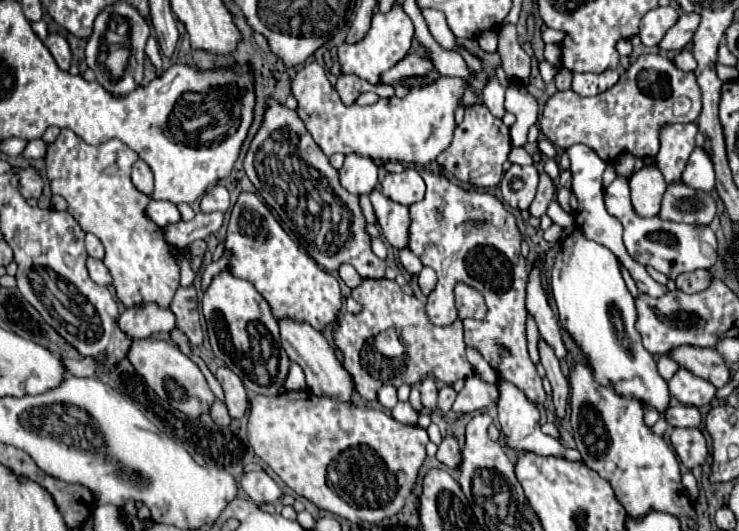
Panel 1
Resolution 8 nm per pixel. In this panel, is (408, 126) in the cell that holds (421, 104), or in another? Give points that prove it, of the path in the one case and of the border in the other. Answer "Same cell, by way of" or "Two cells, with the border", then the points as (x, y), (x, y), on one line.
Same cell, by way of (413, 114)

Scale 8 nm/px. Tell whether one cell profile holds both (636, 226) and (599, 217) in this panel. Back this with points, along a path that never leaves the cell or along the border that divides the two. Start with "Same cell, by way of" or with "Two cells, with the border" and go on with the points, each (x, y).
Two cells, with the border (605, 189), (604, 201), (606, 209), (610, 215), (620, 220), (623, 227), (624, 245), (628, 253), (640, 265), (647, 266)

